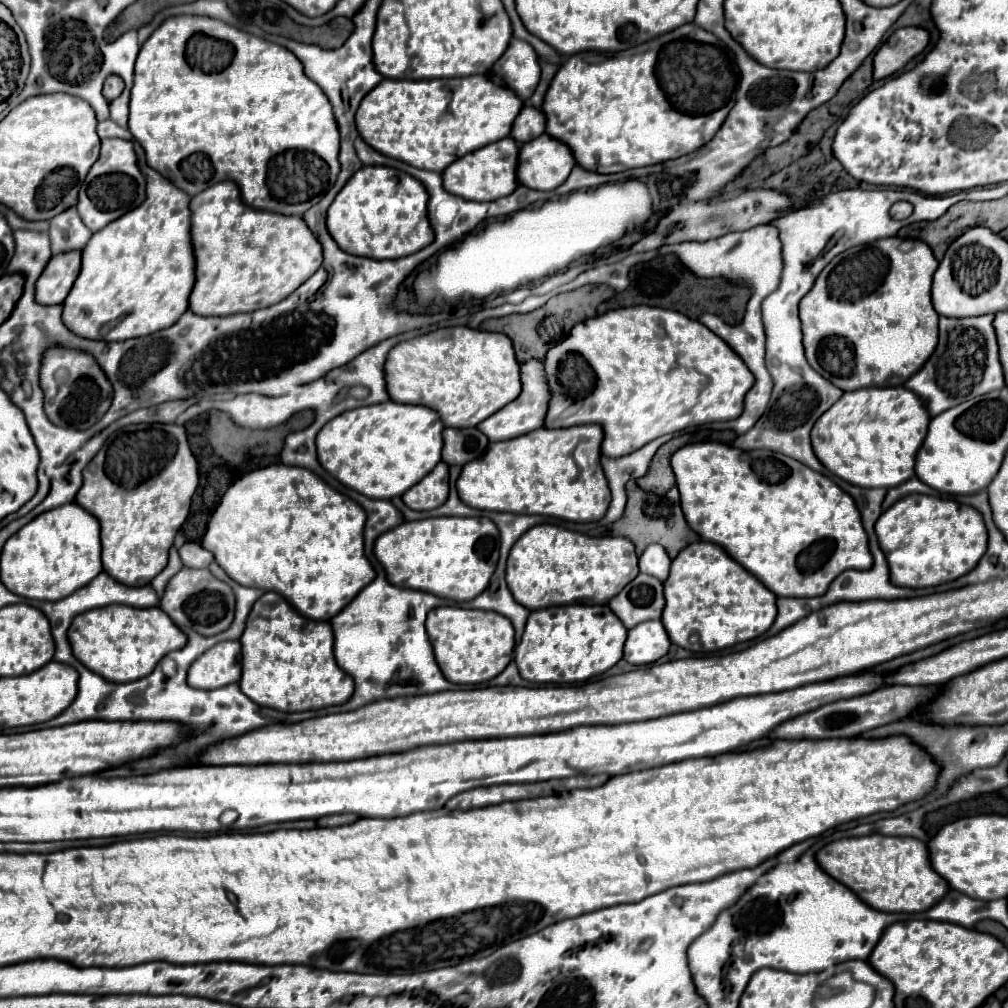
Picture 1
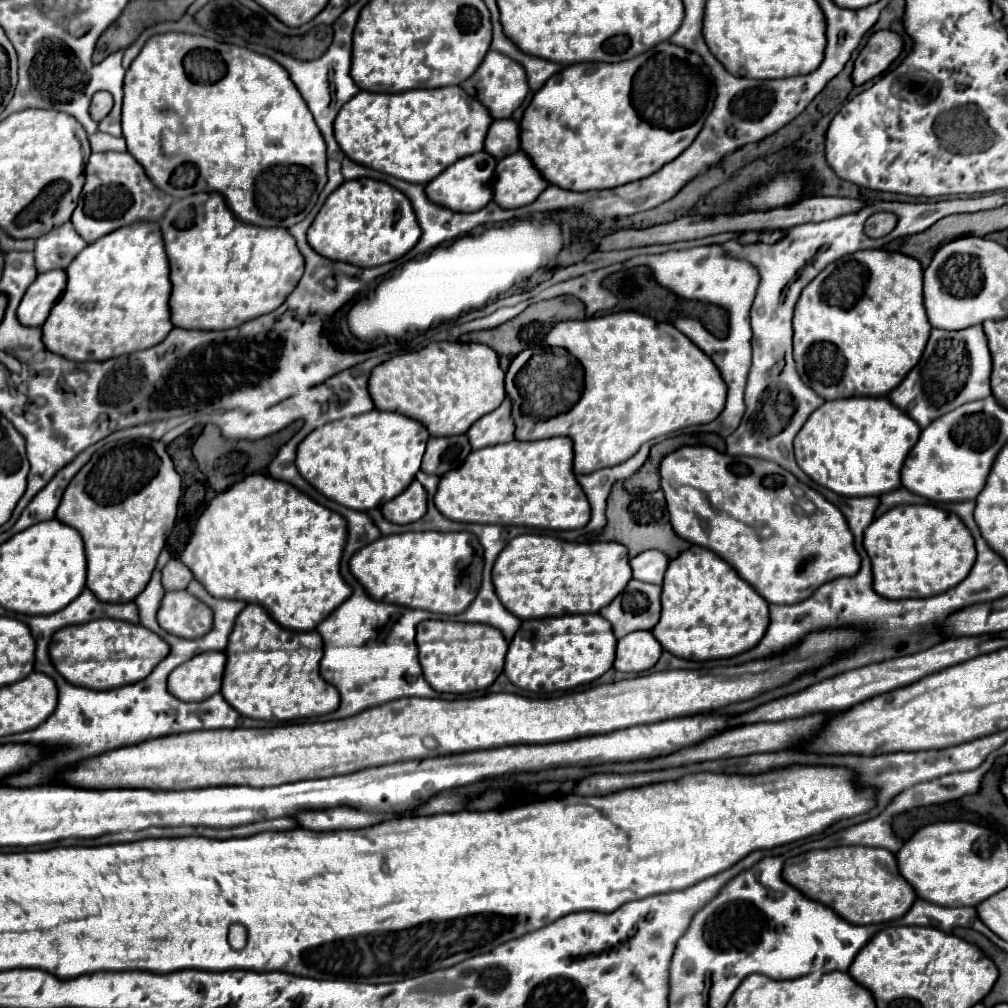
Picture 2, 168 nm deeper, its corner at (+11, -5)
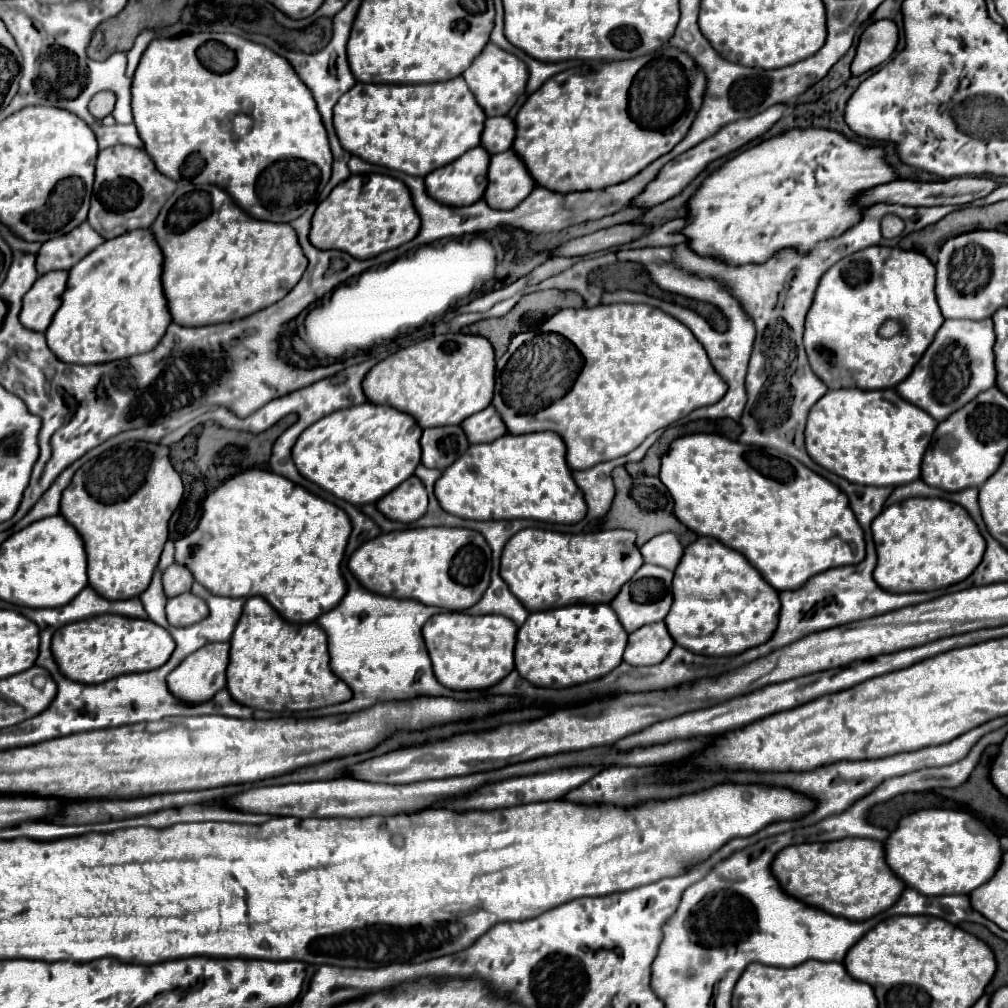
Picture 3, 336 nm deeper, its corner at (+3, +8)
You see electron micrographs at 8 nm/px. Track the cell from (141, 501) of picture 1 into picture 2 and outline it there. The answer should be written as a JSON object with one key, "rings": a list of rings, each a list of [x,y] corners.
{"rings":[[[128,441],[120,443],[106,453],[96,453],[70,481],[64,491],[62,503],[56,509],[56,519],[64,525],[70,525],[80,531],[84,539],[86,559],[88,559],[88,577],[86,587],[104,603],[128,603],[134,601],[150,581],[156,559],[170,535],[178,501],[182,495],[182,479],[174,471],[174,463],[166,453],[162,441]]]}

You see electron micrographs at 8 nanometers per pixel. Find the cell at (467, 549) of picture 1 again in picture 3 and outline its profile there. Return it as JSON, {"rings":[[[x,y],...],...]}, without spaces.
{"rings":[[[432,526],[384,532],[364,542],[348,560],[362,586],[392,598],[414,598],[428,606],[466,610],[474,606],[490,584],[492,552],[484,536],[468,528]]]}

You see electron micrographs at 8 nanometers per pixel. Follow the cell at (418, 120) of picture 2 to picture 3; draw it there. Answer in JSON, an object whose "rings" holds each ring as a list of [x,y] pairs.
{"rings":[[[452,78],[446,82],[432,84],[362,84],[358,82],[352,90],[348,90],[338,104],[334,106],[334,128],[344,146],[354,156],[360,156],[366,162],[388,166],[392,170],[400,170],[406,174],[426,176],[432,170],[460,158],[466,150],[480,144],[484,130],[486,114],[482,106],[476,102],[474,94],[466,86],[464,78]]]}

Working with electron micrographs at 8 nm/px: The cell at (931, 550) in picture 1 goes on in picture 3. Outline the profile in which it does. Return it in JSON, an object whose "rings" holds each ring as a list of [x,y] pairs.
{"rings":[[[906,498],[872,522],[878,552],[874,580],[888,592],[926,592],[968,578],[982,560],[986,542],[962,506],[942,498]]]}

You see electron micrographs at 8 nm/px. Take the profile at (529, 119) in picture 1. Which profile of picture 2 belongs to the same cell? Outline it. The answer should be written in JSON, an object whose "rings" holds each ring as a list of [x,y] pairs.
{"rings":[[[498,119],[490,125],[484,139],[484,151],[496,161],[520,149],[520,127],[514,119]]]}

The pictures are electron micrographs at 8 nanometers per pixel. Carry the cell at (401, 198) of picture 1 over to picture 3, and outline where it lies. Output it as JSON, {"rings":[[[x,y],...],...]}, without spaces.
{"rings":[[[352,174],[322,200],[312,218],[310,242],[320,250],[342,250],[354,258],[374,258],[410,242],[420,230],[420,216],[402,180],[386,174]]]}

